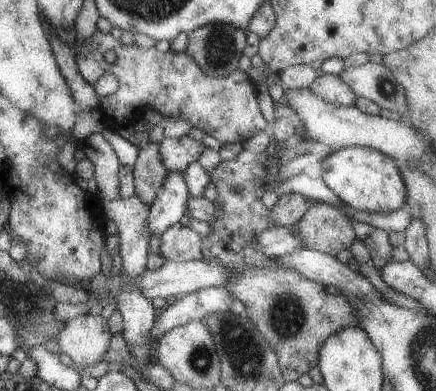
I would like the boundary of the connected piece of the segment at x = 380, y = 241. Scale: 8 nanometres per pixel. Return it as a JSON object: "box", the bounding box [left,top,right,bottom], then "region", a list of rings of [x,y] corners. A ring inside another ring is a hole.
{"box":[352,221,394,271],"region":[[[352,221],[352,224],[357,236],[361,238],[361,242],[368,248],[373,266],[377,271],[381,271],[381,268],[387,262],[393,261],[391,250],[393,250],[394,246],[389,242],[388,232],[359,221]]]}

